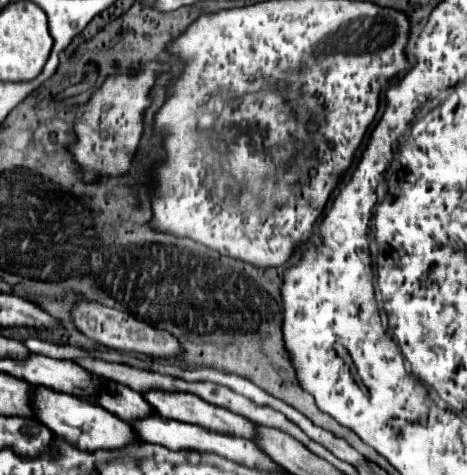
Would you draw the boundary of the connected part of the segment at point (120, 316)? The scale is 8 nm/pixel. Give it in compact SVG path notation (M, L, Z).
M78 302L74 304L74 308L70 310L72 316L72 324L78 332L82 332L84 336L108 346L108 348L116 348L116 350L128 350L128 352L142 352L142 354L150 354L150 356L172 356L180 352L180 344L176 342L176 338L164 330L154 330L144 322L134 320L132 316L96 304L96 302Z

